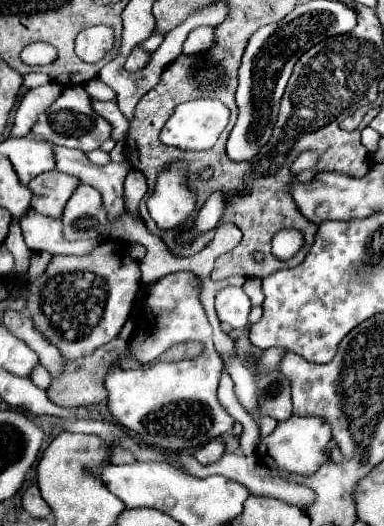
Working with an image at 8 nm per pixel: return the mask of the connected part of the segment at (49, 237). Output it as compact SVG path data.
M33 208L21 218L21 230L24 241L33 252L51 252L51 254L75 254L83 256L83 240L69 242L63 238L61 220L47 218L37 214Z

